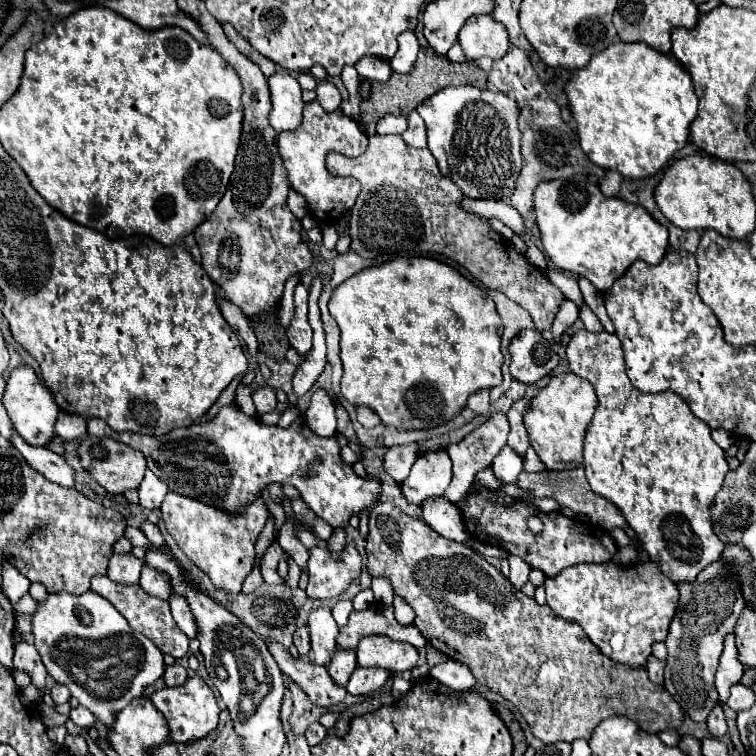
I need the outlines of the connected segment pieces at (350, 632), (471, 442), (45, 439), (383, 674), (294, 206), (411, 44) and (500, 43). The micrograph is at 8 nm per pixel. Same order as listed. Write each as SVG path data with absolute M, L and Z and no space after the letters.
M373 603L365 611L353 611L347 625L337 635L339 649L355 649L359 639L367 635L387 635L389 639L411 643L415 649L425 647L425 637L415 625L399 625L393 615L393 607Z
M493 413L481 427L477 427L473 433L469 433L461 443L449 445L447 453L453 461L453 481L445 491L445 497L453 503L461 501L463 495L467 495L475 475L483 469L487 469L491 465L491 461L495 459L495 455L507 444L509 435L509 423L507 423L507 415L505 413Z
M17 367L13 369L11 377L7 379L7 389L3 395L3 405L17 429L17 433L29 443L29 445L49 445L55 437L55 419L59 413L59 407L49 393L49 389L41 383L37 373L31 367Z
M357 667L347 683L347 691L351 695L369 695L379 691L387 681L391 679L391 673L385 669L363 669Z
M293 189L289 191L287 203L289 203L291 213L293 213L297 219L303 219L303 217L307 215L307 203L305 203L305 199L303 199L301 195L297 195L297 191L293 191Z
M403 31L403 35L399 35L399 49L395 53L393 59L389 59L389 65L393 71L397 73L409 73L415 65L419 53L419 43L413 31Z
M477 15L467 19L459 31L459 43L467 59L499 59L509 51L507 29L491 15Z

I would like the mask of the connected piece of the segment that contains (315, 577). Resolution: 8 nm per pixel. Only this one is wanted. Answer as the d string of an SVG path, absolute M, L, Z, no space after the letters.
M345 543L339 559L333 557L327 549L311 549L307 595L311 599L339 597L361 575L361 567L363 563L355 543Z

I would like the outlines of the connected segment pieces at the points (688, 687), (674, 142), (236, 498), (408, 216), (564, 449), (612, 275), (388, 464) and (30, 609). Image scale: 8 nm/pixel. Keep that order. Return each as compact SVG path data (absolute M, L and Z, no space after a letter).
M721 561L703 569L695 583L677 583L681 593L681 607L671 621L667 635L667 667L665 689L681 705L681 709L697 723L705 723L711 709L719 703L715 689L715 673L719 669L719 657L723 651L723 637L733 631L745 599L741 595L739 579L725 569Z
M613 43L591 57L589 65L577 69L565 87L569 109L577 119L579 143L585 155L601 169L617 171L627 179L647 179L687 145L691 123L697 117L697 97L687 69L669 53L659 53L645 43Z
M227 405L211 421L175 429L163 437L149 437L131 431L115 433L101 419L89 419L87 433L99 439L111 437L139 449L145 455L149 469L167 483L169 491L219 505L229 511L239 511L243 505L251 503L251 499L261 495L267 483L295 485L301 491L301 497L305 497L305 503L321 517L313 527L315 535L323 541L331 537L333 527L347 527L353 513L377 503L381 493L379 481L371 477L359 479L353 467L343 463L335 437L321 439L307 427L303 417L285 429L269 427L244 414L237 405Z
M375 133L369 137L367 151L357 159L347 159L339 153L329 153L327 169L335 175L355 177L363 185L363 189L357 197L357 203L353 205L351 227L349 227L351 249L357 255L367 257L373 263L385 263L395 257L417 257L417 255L429 255L429 253L445 255L445 257L453 259L455 263L463 265L487 289L499 291L499 293L507 295L511 301L519 303L523 309L527 309L535 321L537 331L551 329L555 313L557 313L559 305L563 303L563 293L557 287L553 287L539 269L533 269L533 265L525 259L525 255L519 255L509 241L505 241L501 235L497 235L485 223L483 217L465 213L459 207L463 193L459 191L459 187L455 187L455 183L451 183L451 179L441 175L441 171L437 169L437 161L429 149L409 147L401 139L401 135Z
M575 373L553 377L547 387L537 391L537 395L531 399L531 407L523 417L523 423L529 431L533 449L547 465L547 469L575 469L583 465L583 437L595 407L597 395L593 385Z
M585 175L539 183L535 189L535 217L545 255L553 265L587 277L599 291L607 291L637 259L649 265L661 263L667 249L669 233L647 209L617 197L605 197Z
M409 443L409 445L397 445L397 447L391 447L387 449L385 457L383 457L383 467L385 471L397 481L405 481L407 475L409 475L409 469L411 465L415 463L419 455L419 449L415 443Z
M27 595L25 599L21 599L21 601L15 605L15 609L17 609L19 615L21 615L21 613L29 613L29 615L33 615L33 613L37 611L37 607L39 607L39 601L35 601L31 595Z

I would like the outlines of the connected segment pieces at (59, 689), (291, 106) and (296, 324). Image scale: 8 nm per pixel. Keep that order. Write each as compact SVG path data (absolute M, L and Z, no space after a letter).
M55 683L53 689L51 689L51 697L53 697L53 701L55 701L57 705L61 705L61 703L67 703L67 701L69 701L71 693L69 693L67 687L63 687L61 683Z
M275 73L267 81L271 91L271 103L273 103L273 109L269 113L271 127L277 133L287 129L297 129L301 123L301 111L303 111L301 87L297 79L287 73Z
M299 283L295 287L295 317L287 329L287 339L291 347L295 347L301 355L305 355L311 349L313 339L313 329L307 321L307 297L309 291Z

